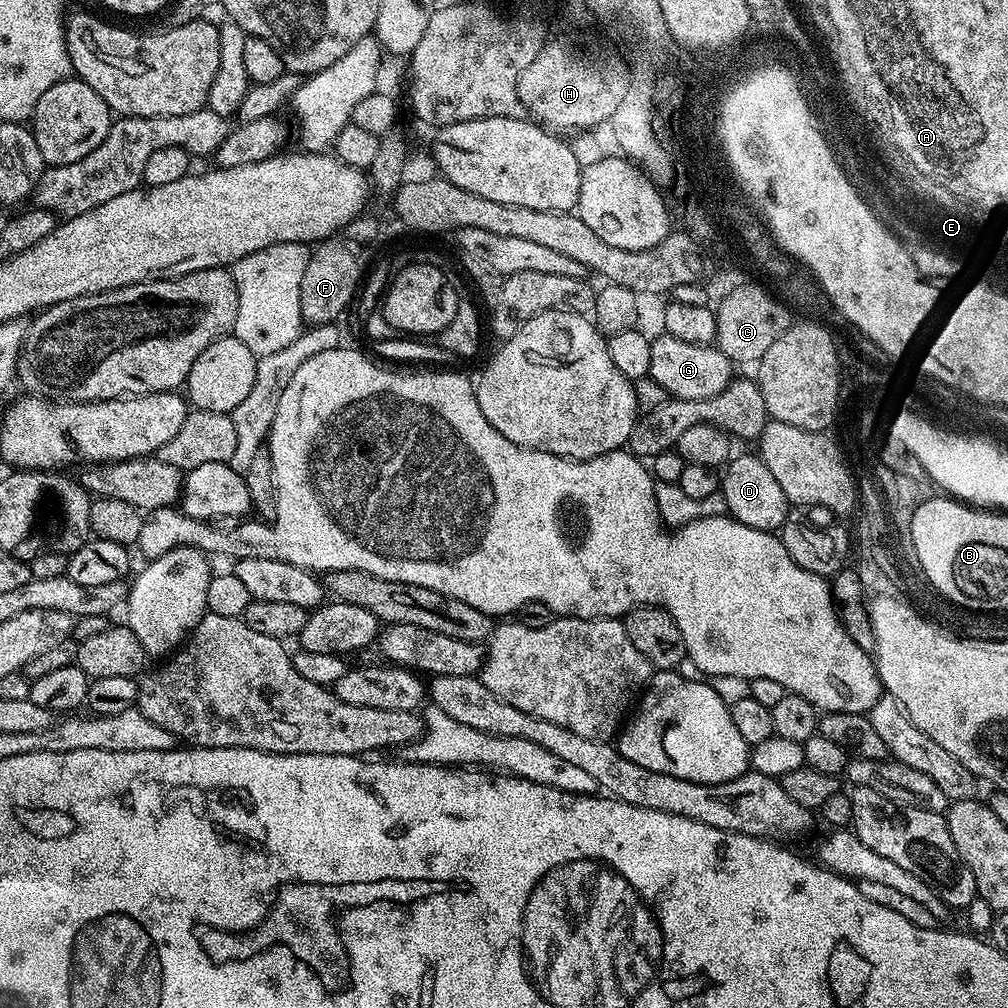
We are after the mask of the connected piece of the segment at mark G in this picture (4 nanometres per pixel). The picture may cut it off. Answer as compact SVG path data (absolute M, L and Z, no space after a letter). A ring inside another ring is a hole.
M667 334L655 337L650 346L650 370L648 375L668 391L669 397L677 400L705 400L717 396L734 378L732 361L720 349L707 344L682 342Z

